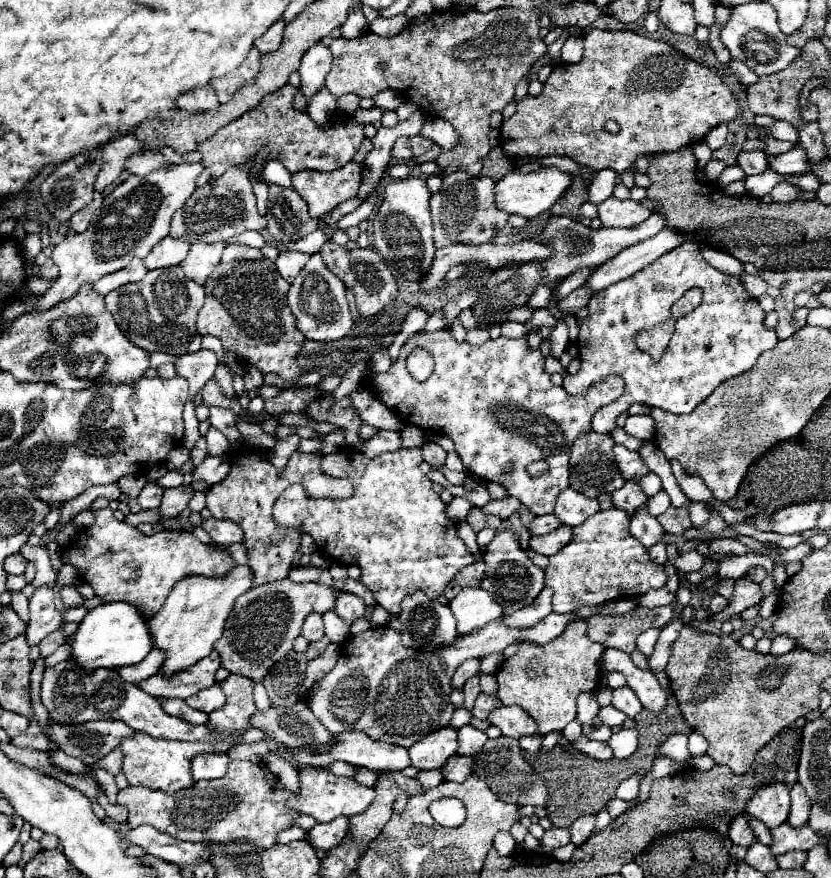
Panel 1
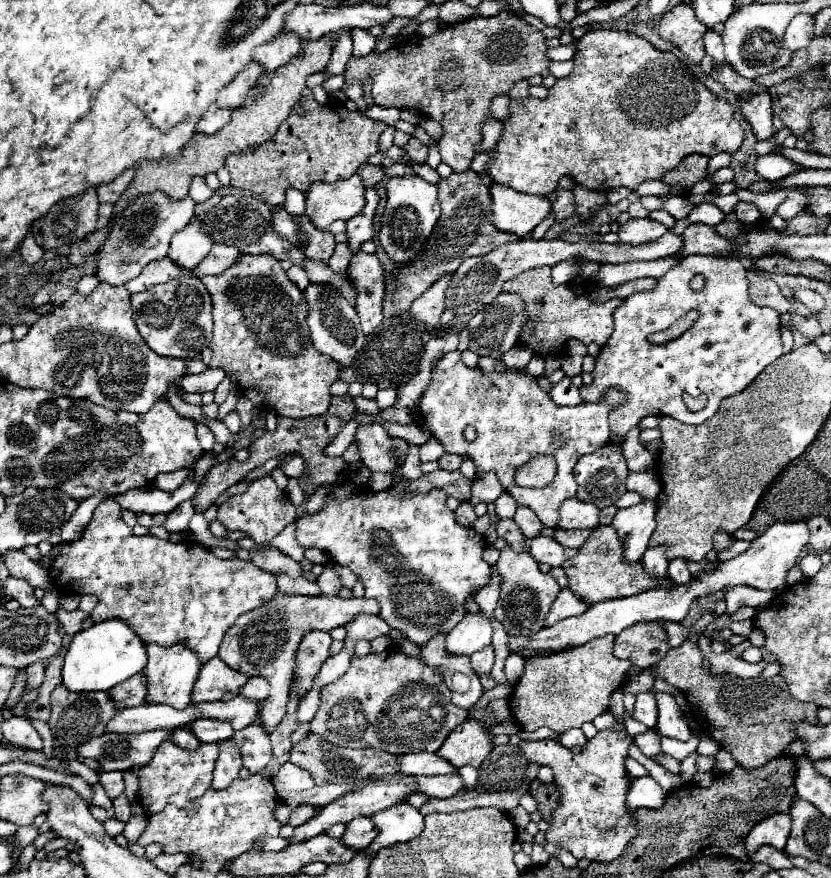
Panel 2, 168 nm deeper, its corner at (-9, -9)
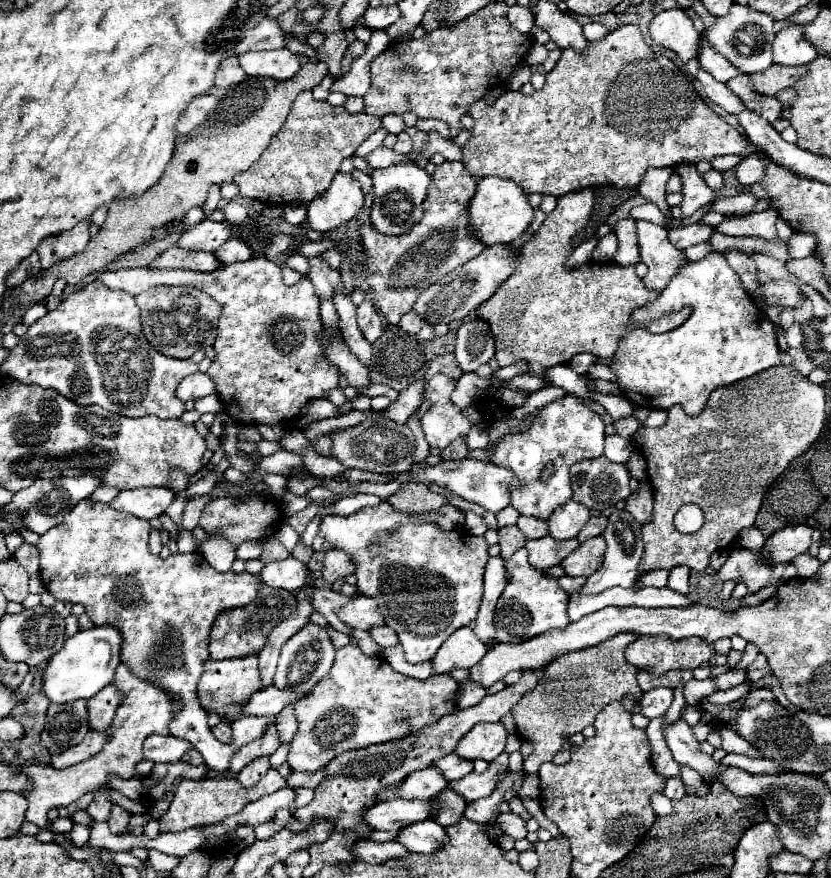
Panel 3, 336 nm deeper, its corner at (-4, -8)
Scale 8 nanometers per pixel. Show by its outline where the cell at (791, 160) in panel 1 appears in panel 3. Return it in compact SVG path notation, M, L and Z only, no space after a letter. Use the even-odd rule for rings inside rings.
M757 154L741 160L741 162L735 166L735 170L737 170L737 180L739 180L743 186L761 182L763 176L765 176L765 164L763 164L763 160L761 160Z

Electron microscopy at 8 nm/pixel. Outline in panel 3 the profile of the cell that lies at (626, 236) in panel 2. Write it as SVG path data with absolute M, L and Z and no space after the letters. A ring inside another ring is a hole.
M635 222L637 232L637 244L641 252L641 260L649 266L647 276L643 278L643 284L647 290L663 290L667 286L667 280L683 266L687 260L681 250L675 250L675 246L667 240L667 230L659 224Z

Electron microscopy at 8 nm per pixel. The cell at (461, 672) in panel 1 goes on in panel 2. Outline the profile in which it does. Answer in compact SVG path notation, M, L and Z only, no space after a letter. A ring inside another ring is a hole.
M488 645L488 649L482 649L480 653L474 653L470 657L472 661L472 667L476 669L478 675L484 675L484 673L490 673L492 665L494 665L494 647Z

